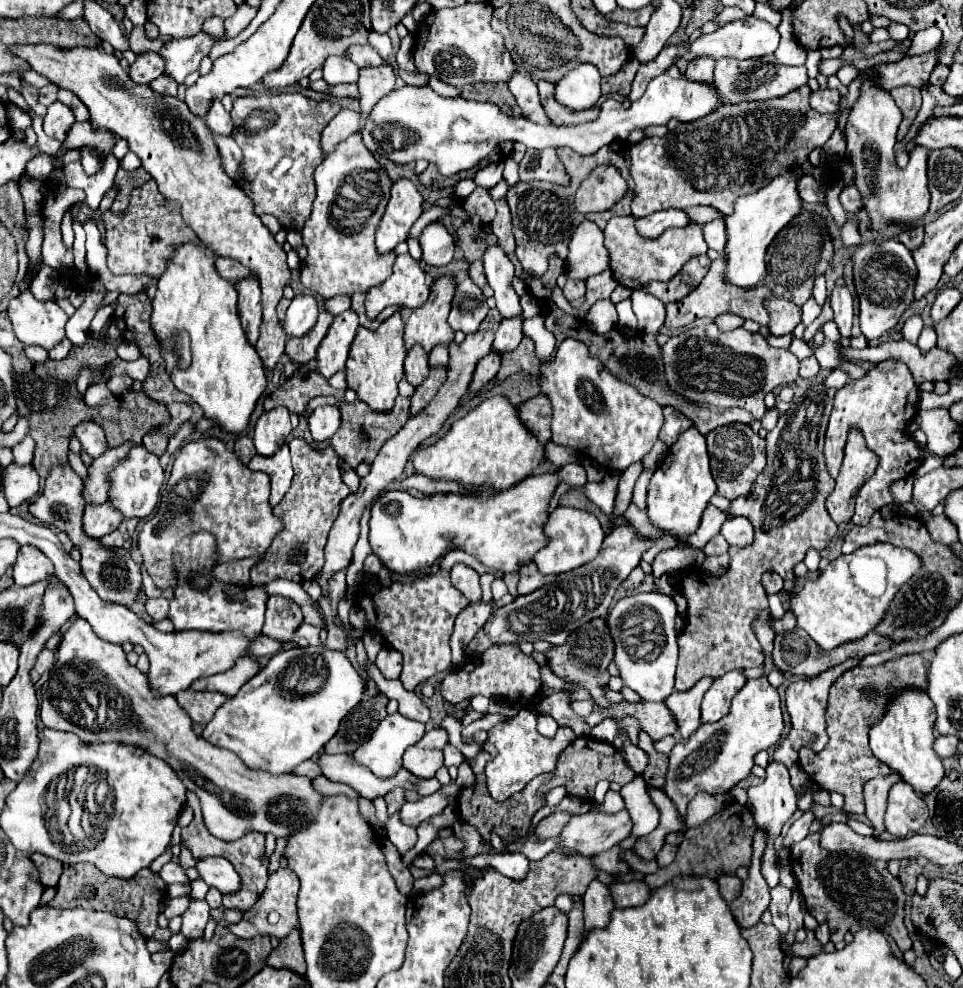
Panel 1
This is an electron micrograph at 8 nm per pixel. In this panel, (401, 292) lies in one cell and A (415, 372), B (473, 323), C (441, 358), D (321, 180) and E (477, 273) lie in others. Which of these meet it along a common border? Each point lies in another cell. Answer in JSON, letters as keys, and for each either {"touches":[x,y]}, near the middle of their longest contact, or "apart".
{"A":"apart","B":"apart","C":"apart","D":{"touches":[387,277]},"E":"apart"}

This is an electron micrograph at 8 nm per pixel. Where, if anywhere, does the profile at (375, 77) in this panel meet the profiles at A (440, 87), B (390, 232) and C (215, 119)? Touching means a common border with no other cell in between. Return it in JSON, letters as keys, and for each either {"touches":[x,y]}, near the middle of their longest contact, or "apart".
{"A":"apart","B":"apart","C":"apart"}

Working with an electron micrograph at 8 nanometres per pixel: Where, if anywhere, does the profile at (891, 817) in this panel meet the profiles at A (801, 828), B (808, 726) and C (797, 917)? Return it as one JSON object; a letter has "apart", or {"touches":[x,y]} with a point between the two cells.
{"A":"apart","B":"apart","C":"apart"}

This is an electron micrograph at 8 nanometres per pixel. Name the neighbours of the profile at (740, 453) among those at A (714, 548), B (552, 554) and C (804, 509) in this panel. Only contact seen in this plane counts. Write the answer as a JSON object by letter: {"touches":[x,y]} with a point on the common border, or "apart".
{"A":"apart","B":"apart","C":{"touches":[758,474]}}

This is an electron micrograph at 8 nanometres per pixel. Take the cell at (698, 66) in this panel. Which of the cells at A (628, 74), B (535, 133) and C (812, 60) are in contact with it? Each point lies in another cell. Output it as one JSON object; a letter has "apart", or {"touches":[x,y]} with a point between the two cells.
{"A":"apart","B":{"touches":[697,80]},"C":"apart"}

